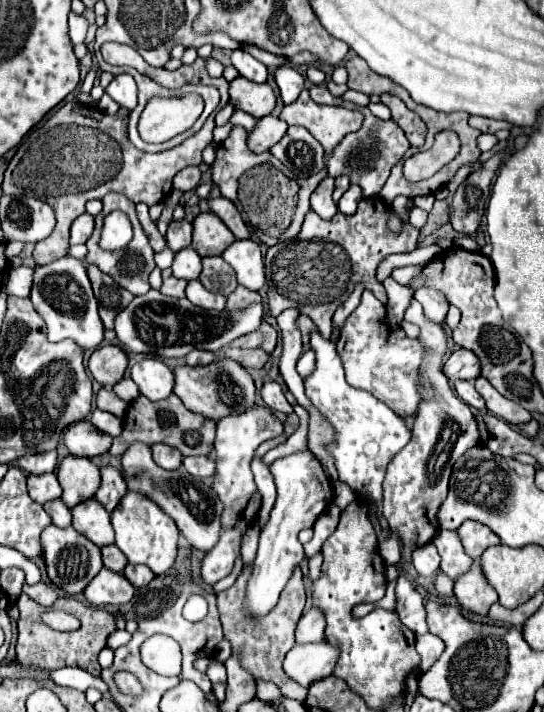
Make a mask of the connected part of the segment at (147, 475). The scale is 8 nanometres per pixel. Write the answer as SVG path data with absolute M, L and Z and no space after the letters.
M133 443L123 453L123 477L127 481L127 487L133 491L141 491L149 495L169 517L175 519L179 531L185 535L185 539L191 543L191 547L209 553L221 535L221 513L223 503L219 501L217 493L213 491L211 483L199 477L193 477L189 473L177 471L165 471L155 465L151 457L151 447L145 443Z

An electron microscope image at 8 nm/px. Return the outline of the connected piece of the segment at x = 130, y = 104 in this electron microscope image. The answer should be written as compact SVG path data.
M127 73L117 75L109 83L109 87L105 89L105 93L113 101L117 101L121 107L125 107L129 111L135 109L135 105L137 105L137 85L135 85L135 79L131 75L127 75Z

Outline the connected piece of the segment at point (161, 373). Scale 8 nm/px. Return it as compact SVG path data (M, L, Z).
M145 357L131 367L131 379L137 383L141 395L151 401L167 399L173 393L173 371L155 357Z

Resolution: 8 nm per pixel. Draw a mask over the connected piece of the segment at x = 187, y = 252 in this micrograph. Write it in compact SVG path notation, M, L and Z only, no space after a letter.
M185 247L175 253L171 269L173 269L173 275L179 279L187 279L187 281L197 279L201 273L201 257L195 249Z

